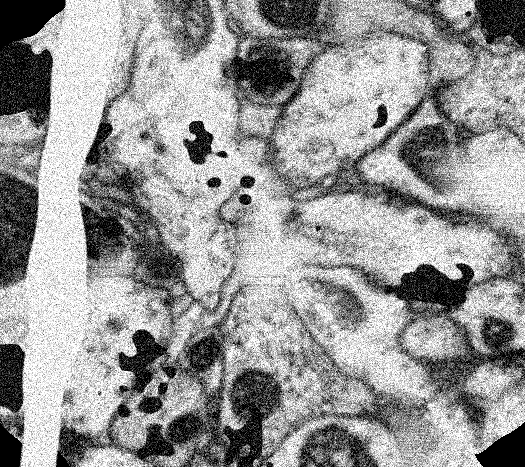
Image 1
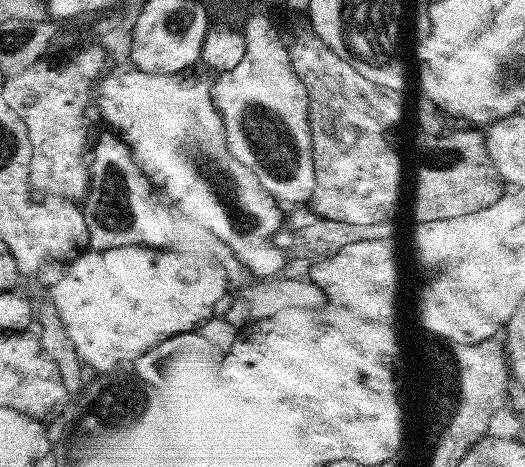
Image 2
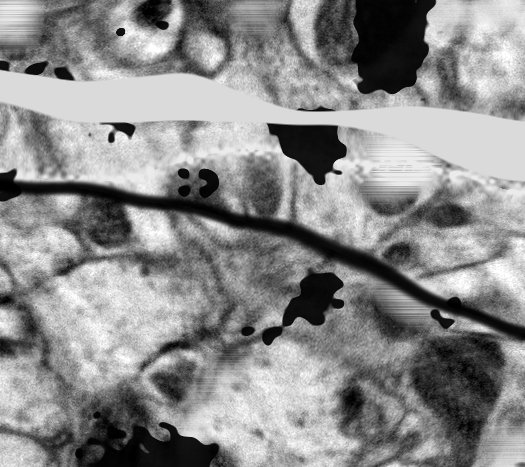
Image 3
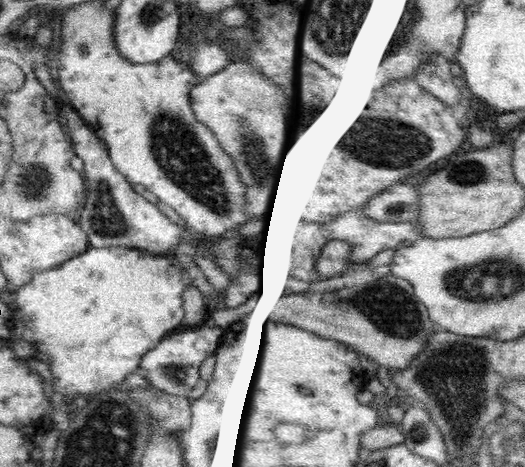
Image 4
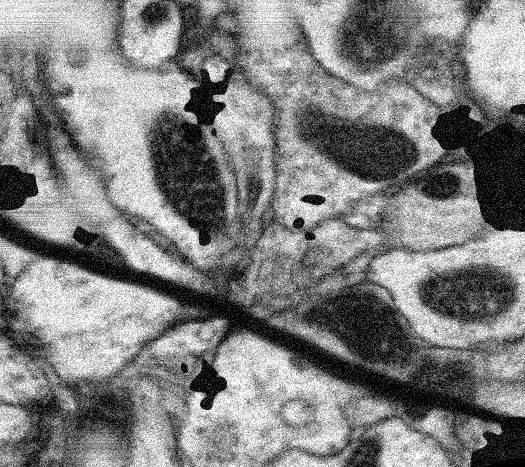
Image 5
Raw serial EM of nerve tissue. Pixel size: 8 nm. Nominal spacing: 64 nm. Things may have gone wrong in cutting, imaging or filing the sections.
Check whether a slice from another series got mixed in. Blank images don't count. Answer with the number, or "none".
none

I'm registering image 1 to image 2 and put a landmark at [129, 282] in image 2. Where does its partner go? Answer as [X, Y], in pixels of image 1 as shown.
[371, 106]

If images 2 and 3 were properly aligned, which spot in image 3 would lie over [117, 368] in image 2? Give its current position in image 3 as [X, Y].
[118, 384]

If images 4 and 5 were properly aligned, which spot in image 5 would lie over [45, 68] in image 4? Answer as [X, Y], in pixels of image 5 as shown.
[38, 80]

